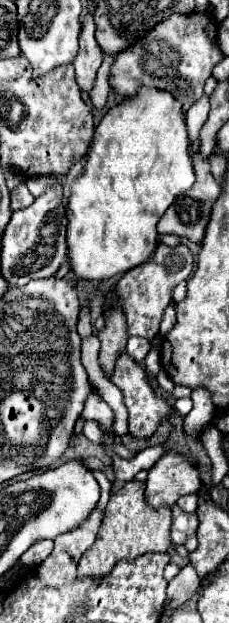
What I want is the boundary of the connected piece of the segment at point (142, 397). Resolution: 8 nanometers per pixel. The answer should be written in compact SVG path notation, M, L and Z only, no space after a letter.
M123 353L117 359L111 381L123 391L129 409L129 431L137 437L153 435L159 421L169 415L171 407L153 393L145 369Z

